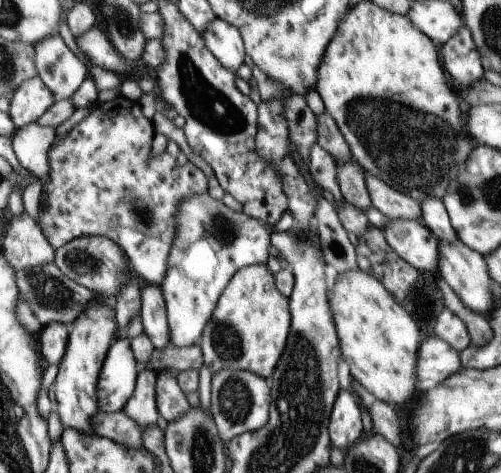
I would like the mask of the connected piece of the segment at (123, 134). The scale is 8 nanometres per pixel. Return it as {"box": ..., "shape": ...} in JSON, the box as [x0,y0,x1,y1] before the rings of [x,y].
{"box":[38,94,206,286],"shape":[[[118,94],[112,100],[95,103],[90,114],[70,132],[53,140],[48,148],[48,182],[44,182],[44,208],[38,210],[38,223],[52,248],[60,248],[74,238],[102,236],[112,240],[128,258],[131,270],[141,283],[160,286],[167,270],[168,254],[176,236],[176,208],[186,198],[206,194],[206,176],[189,161],[178,164],[176,157],[160,152],[152,155],[154,130],[142,116],[137,102]]]}

